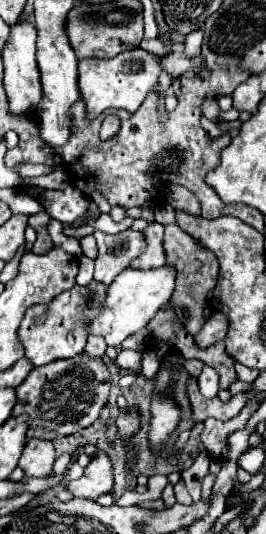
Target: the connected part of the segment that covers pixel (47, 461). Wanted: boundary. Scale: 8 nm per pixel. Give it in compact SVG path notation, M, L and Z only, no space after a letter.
M31 439L25 445L19 467L23 467L27 477L47 477L55 463L55 445L47 439Z

